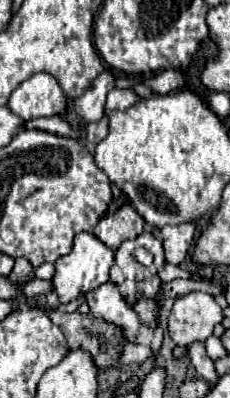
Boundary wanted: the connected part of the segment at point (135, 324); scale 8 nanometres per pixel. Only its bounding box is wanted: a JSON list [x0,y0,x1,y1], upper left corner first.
[84,283,140,343]

